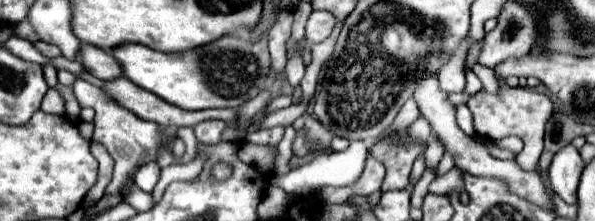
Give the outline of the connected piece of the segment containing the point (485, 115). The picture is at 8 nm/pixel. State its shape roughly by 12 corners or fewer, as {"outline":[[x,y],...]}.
{"outline":[[511,88],[477,92],[467,102],[483,138],[519,136],[523,170],[543,152],[553,102],[539,92]]}

